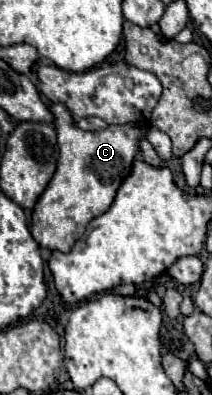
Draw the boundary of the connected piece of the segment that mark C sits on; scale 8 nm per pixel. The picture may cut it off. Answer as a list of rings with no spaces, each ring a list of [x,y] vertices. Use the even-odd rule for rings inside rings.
[[[55,103],[51,113],[55,115],[59,165],[33,209],[31,235],[41,247],[69,253],[85,233],[87,223],[111,207],[121,181],[129,175],[133,159],[139,153],[137,143],[145,139],[145,127],[127,123],[109,125],[103,131],[83,131],[73,125],[73,117],[63,103]]]

